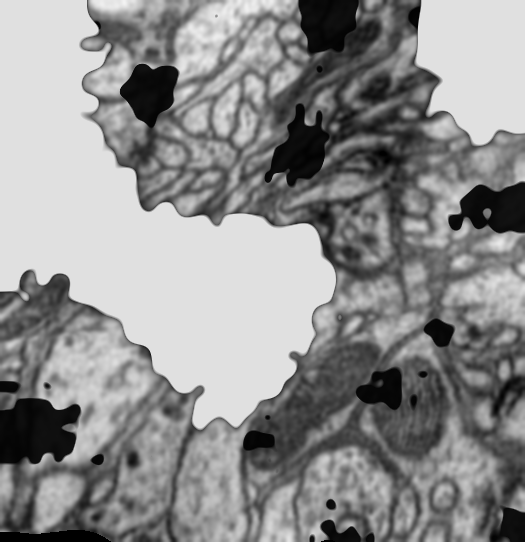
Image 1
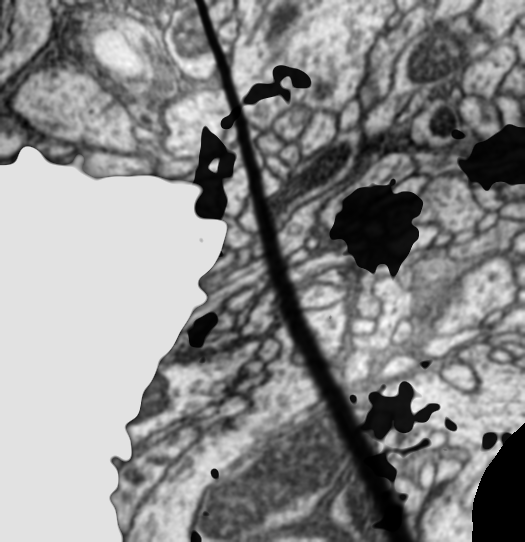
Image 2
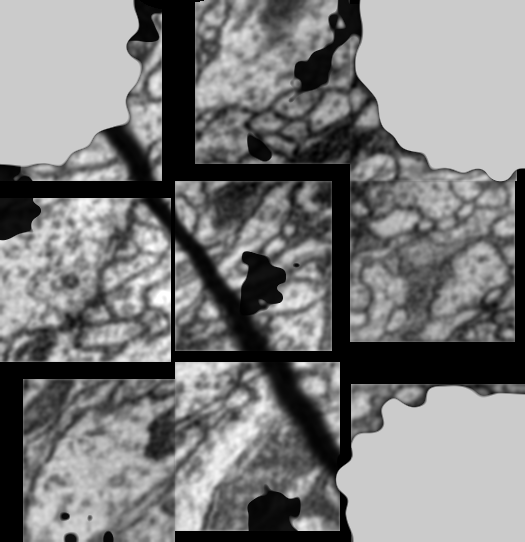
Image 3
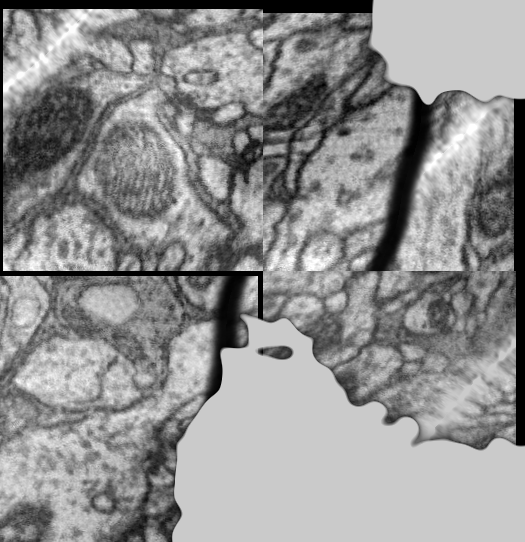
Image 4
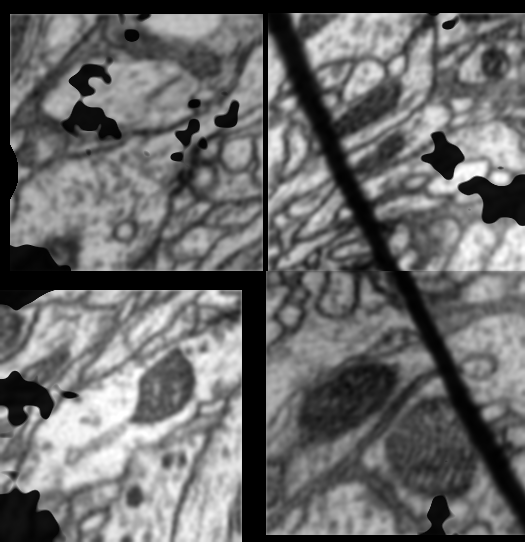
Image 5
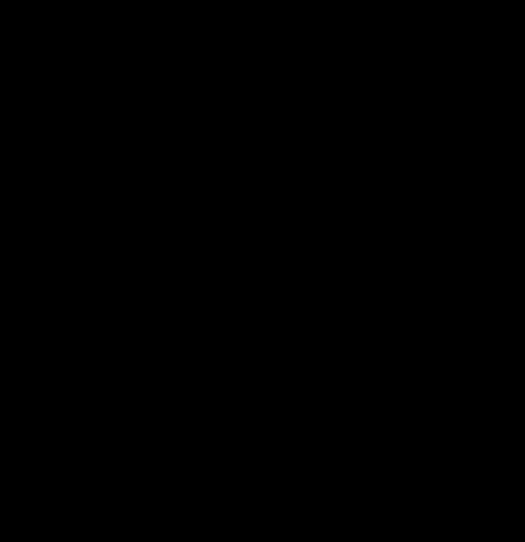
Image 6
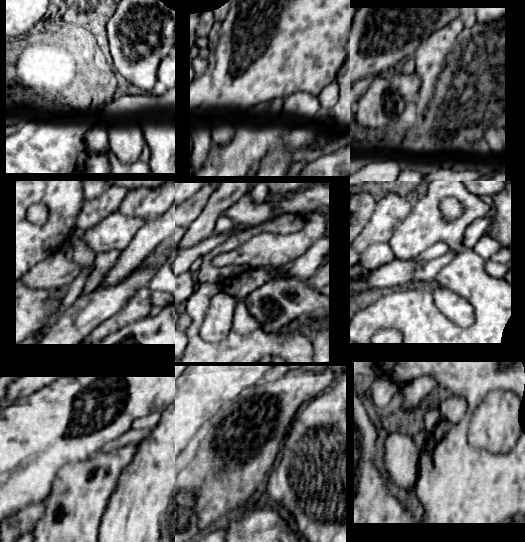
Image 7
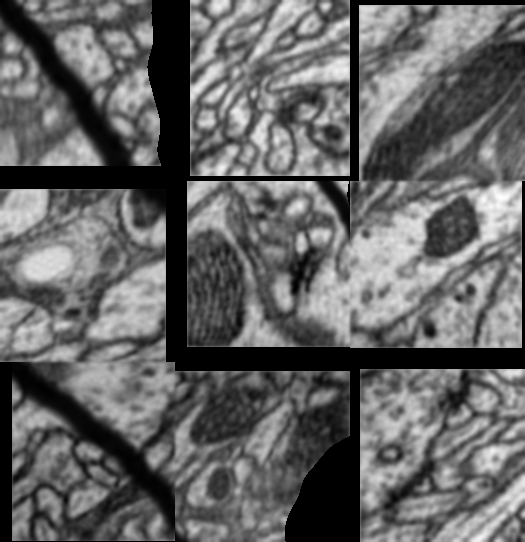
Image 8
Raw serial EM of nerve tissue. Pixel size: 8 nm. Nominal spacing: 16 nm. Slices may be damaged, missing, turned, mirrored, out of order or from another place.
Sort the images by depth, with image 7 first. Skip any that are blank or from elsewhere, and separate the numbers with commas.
7, 5, 4, 8, 1, 3, 2

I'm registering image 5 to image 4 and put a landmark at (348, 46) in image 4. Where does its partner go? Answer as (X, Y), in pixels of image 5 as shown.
(90, 321)

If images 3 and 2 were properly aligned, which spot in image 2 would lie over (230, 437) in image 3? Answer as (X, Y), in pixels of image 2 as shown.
(222, 442)

